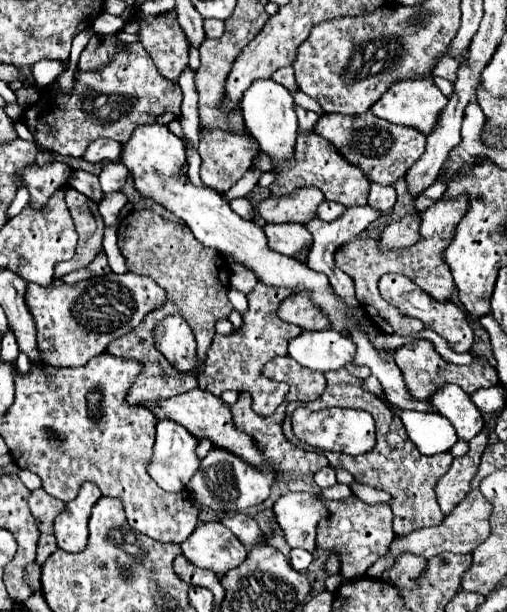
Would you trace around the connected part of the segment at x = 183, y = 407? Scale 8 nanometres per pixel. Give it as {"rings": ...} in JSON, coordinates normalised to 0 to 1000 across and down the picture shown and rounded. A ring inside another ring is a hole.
{"rings":[[[381,636],[373,642],[361,642],[357,649],[341,649],[333,655],[310,655],[302,662],[286,662],[290,668],[298,668],[306,675],[310,685],[341,685],[349,688],[353,694],[369,698],[381,711],[389,711],[389,717],[416,717],[424,730],[436,730],[436,734],[452,734],[456,740],[471,740],[471,747],[479,747],[483,753],[499,753],[499,763],[515,766],[515,770],[535,770],[523,757],[519,757],[519,743],[511,740],[507,727],[499,724],[499,717],[487,711],[487,708],[475,708],[464,701],[460,694],[460,685],[456,685],[456,672],[452,672],[452,662],[436,655],[436,649],[424,649],[416,645],[412,639],[400,639],[400,636]]]}

